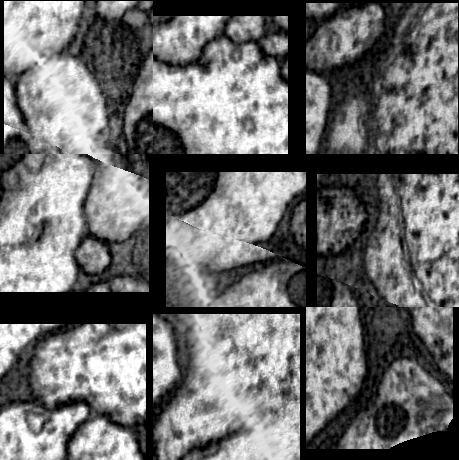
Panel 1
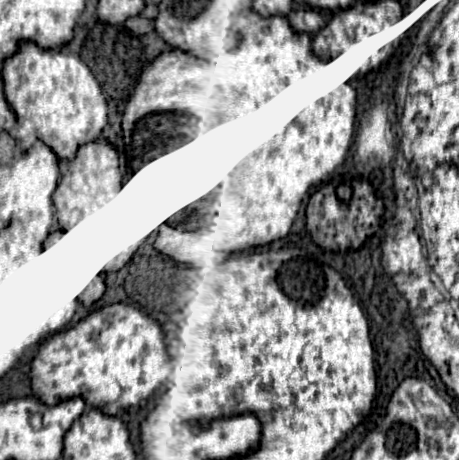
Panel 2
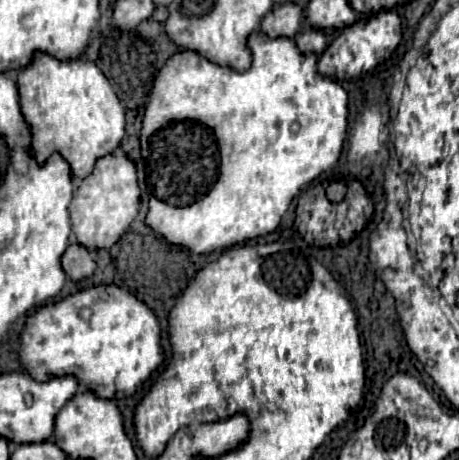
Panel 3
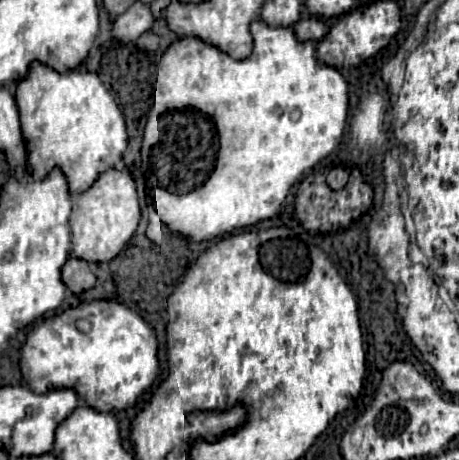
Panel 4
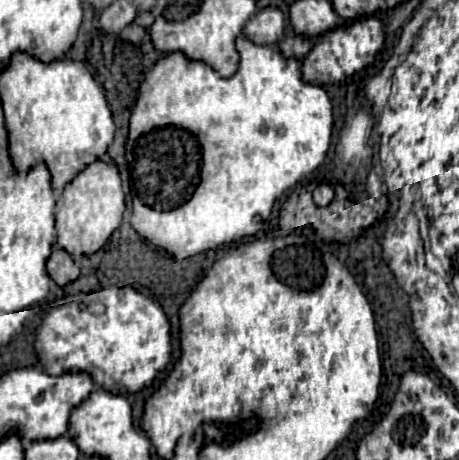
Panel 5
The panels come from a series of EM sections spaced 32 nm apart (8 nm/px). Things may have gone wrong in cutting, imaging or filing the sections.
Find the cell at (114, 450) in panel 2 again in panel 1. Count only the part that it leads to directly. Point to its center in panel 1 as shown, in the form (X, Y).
(101, 455)

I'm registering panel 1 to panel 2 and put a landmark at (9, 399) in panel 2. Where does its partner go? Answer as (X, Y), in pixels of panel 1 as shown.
(10, 401)

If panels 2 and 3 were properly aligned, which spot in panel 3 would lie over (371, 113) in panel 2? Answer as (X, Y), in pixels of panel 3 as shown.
(364, 115)

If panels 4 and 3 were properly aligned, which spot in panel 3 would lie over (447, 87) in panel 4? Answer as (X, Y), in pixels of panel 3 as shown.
(447, 100)

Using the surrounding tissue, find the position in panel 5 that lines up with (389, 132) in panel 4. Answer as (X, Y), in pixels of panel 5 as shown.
(374, 149)

